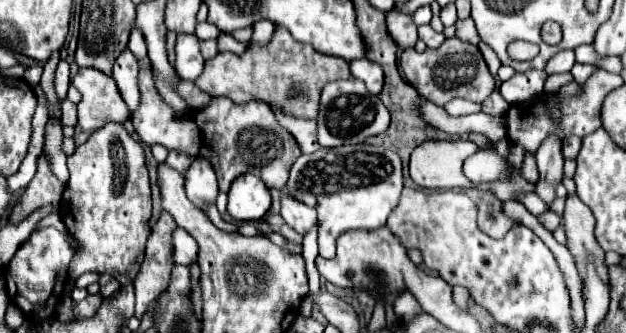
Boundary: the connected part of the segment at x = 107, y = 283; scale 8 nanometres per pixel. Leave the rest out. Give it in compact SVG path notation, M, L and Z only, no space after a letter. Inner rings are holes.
M100 275L100 281L98 283L100 283L102 297L108 297L110 291L116 291L120 287L120 283L114 277L110 277L110 275Z

